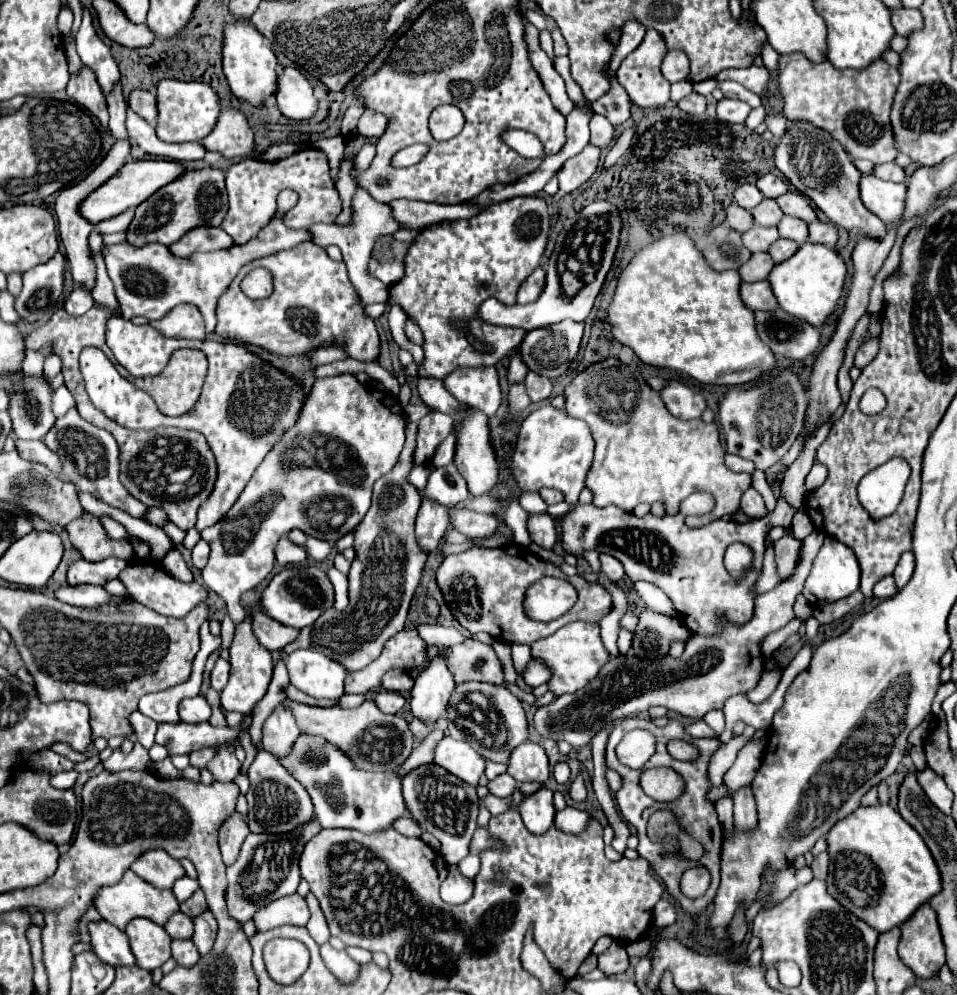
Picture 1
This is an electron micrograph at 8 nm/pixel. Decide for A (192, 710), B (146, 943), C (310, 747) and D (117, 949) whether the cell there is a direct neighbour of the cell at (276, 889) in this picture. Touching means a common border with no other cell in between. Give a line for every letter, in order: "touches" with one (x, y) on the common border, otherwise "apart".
A: apart
B: apart
C: touches (318, 822)
D: apart

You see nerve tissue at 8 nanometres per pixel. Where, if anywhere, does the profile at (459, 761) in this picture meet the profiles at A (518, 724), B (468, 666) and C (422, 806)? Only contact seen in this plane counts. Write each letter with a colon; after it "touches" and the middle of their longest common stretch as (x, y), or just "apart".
A: touches (469, 745)
B: apart
C: touches (453, 774)

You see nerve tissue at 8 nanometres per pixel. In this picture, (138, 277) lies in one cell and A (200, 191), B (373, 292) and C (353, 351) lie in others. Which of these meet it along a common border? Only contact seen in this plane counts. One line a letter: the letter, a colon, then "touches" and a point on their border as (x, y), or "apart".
A: touches (146, 243)
B: touches (312, 234)
C: touches (242, 267)

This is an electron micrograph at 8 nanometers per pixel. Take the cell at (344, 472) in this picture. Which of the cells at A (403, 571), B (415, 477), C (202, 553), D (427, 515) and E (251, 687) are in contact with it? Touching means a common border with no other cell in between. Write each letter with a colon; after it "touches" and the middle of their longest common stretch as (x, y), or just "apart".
A: touches (383, 475)
B: apart
C: touches (209, 552)
D: apart
E: touches (242, 617)

